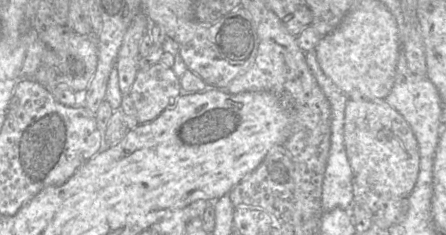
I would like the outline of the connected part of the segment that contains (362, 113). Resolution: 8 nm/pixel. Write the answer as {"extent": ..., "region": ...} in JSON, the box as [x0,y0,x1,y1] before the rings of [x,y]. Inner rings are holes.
{"extent":[344,98,419,197],"region":[[[348,98],[344,119],[344,144],[354,181],[366,185],[377,194],[408,197],[419,174],[419,150],[416,137],[409,124],[386,100]]]}

